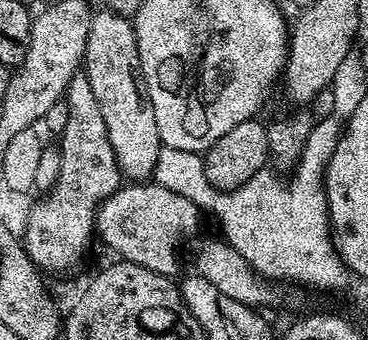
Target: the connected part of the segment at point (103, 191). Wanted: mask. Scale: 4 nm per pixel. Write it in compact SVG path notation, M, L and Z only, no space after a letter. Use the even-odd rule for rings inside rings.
M84 72L73 76L63 100L69 105L70 118L59 136L61 174L55 187L30 211L25 221L25 237L23 233L25 253L46 274L65 273L84 259L89 244L95 241L97 208L123 184L115 151L107 139L103 111L99 111L99 103Z

